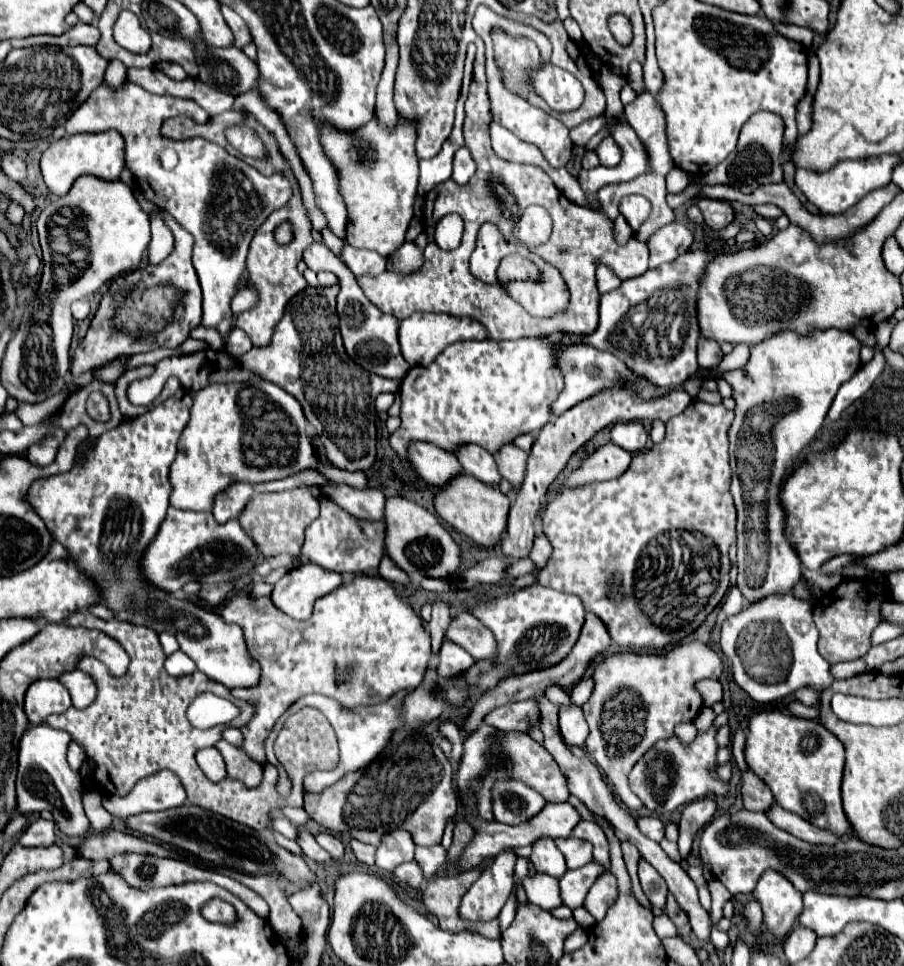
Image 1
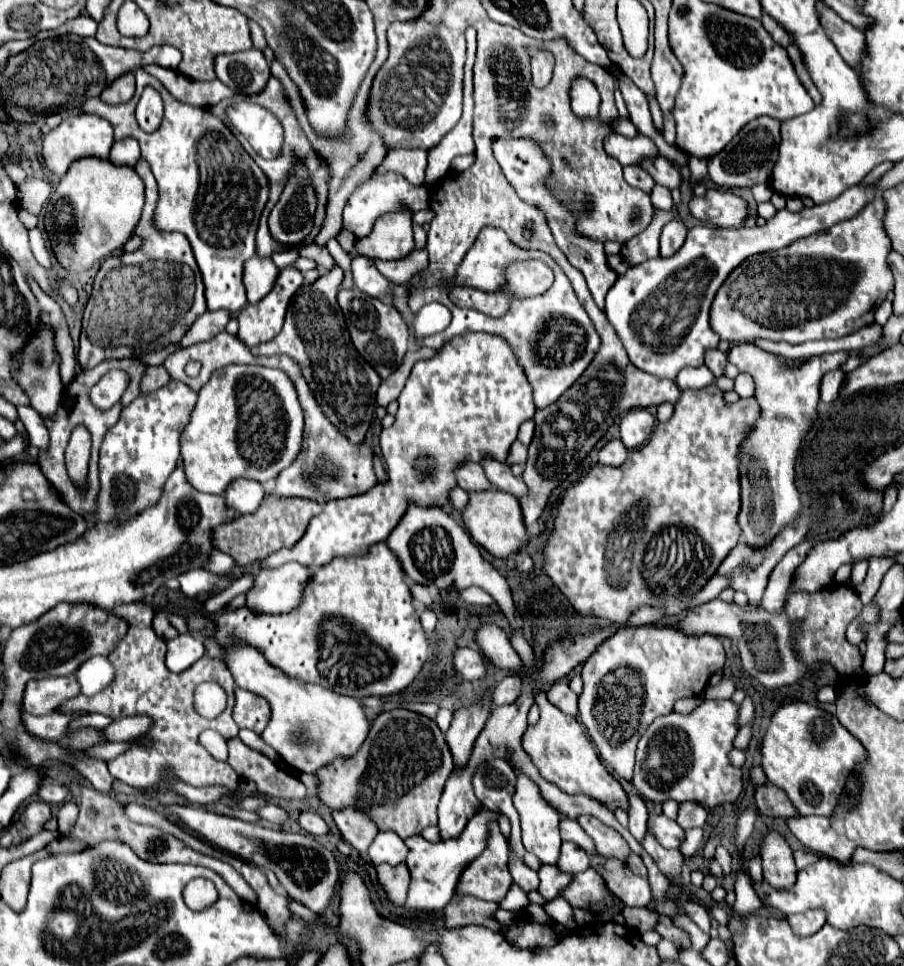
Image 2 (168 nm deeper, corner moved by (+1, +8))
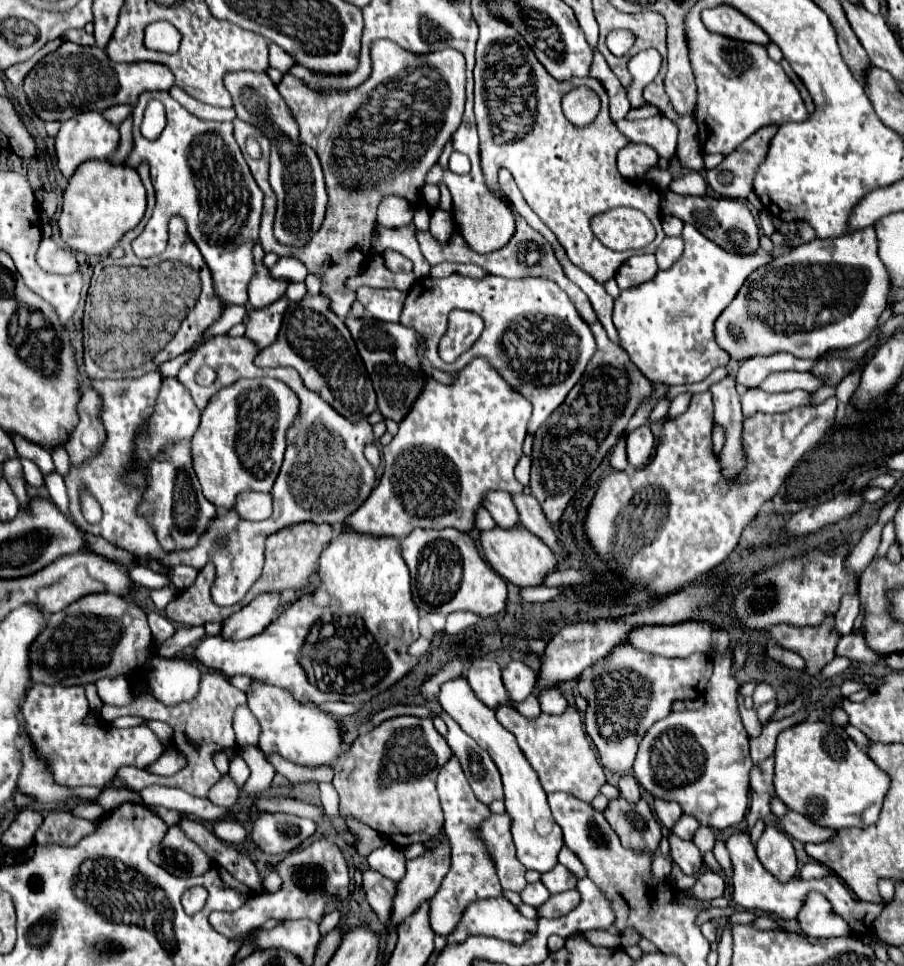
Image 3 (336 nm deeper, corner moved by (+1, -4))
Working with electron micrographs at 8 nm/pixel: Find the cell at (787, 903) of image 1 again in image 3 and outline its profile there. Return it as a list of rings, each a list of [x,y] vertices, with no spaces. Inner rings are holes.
[[[768,825],[762,837],[756,843],[756,853],[766,871],[770,871],[778,881],[786,883],[794,879],[798,871],[798,861],[794,855],[794,847],[786,833],[778,829],[778,825]]]

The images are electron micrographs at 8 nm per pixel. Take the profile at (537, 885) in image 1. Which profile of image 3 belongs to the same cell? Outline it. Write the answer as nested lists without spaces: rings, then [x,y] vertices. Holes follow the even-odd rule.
[[[492,815],[486,823],[482,823],[482,839],[488,843],[490,855],[498,867],[502,889],[520,893],[526,887],[526,867],[516,857],[508,815]]]

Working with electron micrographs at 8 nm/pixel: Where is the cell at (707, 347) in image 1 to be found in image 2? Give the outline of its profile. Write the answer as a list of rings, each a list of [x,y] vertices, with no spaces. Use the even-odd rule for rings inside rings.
[[[720,349],[706,351],[706,367],[714,373],[714,377],[716,377],[716,379],[724,375],[726,365],[728,365],[728,357],[726,357],[726,353],[722,353]]]

